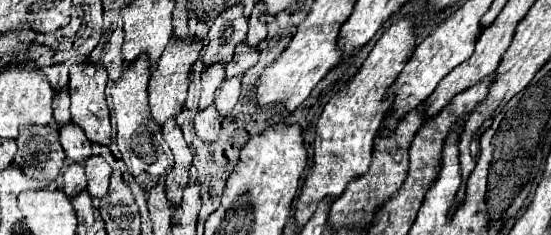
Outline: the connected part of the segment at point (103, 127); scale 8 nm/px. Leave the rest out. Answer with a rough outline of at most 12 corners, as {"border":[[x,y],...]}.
{"border":[[100,64],[70,66],[70,112],[92,144],[110,144]]}

